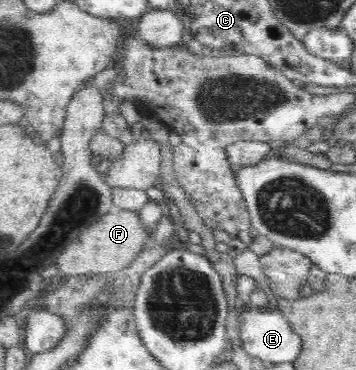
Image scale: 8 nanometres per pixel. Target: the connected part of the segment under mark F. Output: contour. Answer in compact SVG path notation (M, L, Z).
M120 210L118 214L105 214L100 220L81 231L77 240L69 244L55 264L59 267L61 278L71 275L112 275L123 270L144 250L150 236L147 227L141 223L139 211Z

